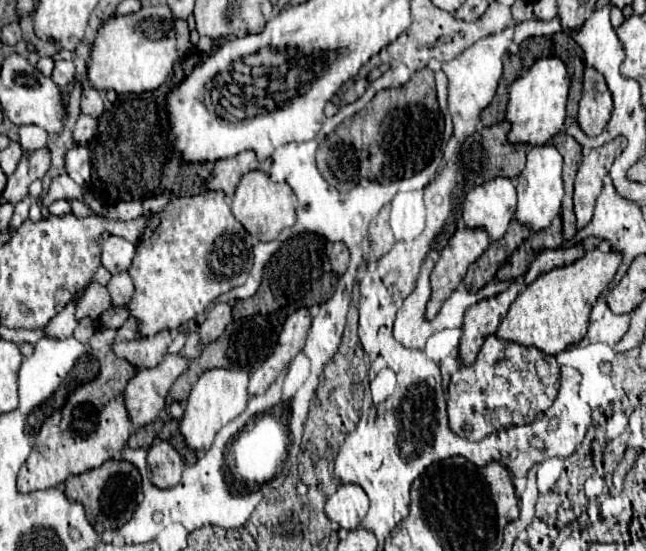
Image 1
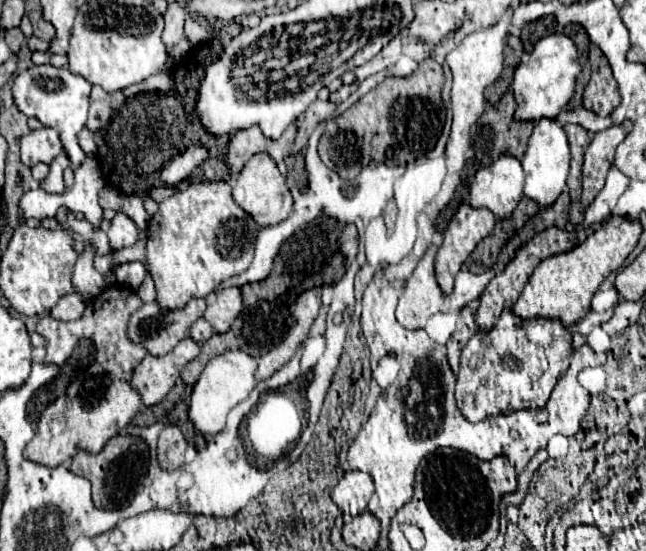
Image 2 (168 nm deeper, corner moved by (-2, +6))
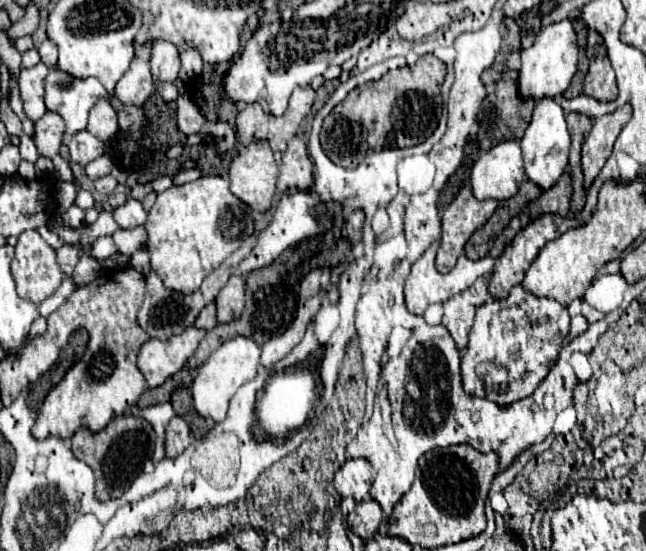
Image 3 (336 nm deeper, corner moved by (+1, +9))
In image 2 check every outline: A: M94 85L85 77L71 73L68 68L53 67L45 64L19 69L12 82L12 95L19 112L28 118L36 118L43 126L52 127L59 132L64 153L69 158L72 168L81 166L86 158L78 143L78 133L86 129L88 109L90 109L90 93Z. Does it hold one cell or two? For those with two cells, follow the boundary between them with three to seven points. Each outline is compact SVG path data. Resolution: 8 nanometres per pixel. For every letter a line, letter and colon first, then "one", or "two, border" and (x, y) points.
A: one

